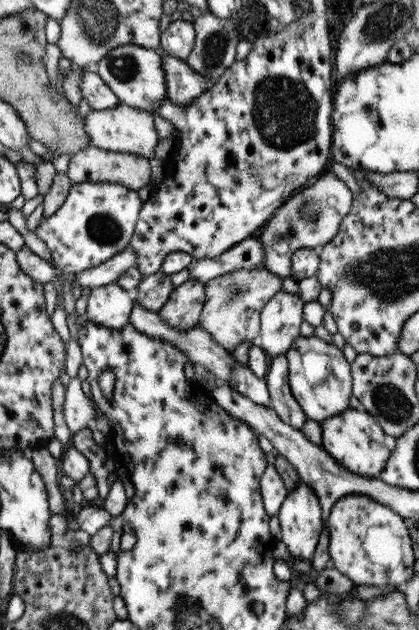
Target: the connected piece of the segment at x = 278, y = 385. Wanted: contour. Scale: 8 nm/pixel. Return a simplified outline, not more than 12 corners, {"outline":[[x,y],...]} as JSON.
{"outline":[[286,357],[268,359],[269,406],[301,431],[307,417],[291,395]]}

